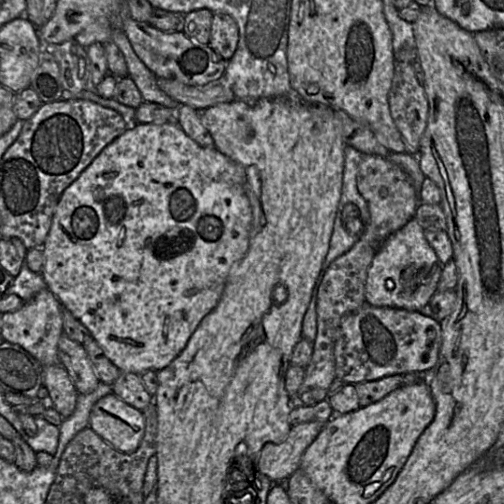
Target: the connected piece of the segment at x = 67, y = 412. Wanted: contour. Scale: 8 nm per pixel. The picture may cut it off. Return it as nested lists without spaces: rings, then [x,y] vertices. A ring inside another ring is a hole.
[[[61,364],[44,366],[43,385],[49,391],[52,407],[63,419],[71,416],[79,393],[65,367]]]

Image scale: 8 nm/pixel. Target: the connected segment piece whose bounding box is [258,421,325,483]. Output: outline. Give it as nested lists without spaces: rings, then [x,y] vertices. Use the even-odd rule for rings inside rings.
[[[300,423],[291,427],[287,438],[279,444],[266,443],[259,456],[258,469],[273,483],[279,483],[300,468],[305,450],[315,440],[325,423]]]

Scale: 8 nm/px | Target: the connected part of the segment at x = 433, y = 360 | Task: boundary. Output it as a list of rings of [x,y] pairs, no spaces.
[[[364,302],[341,322],[334,346],[336,377],[357,384],[396,374],[428,373],[437,364],[441,342],[441,323],[434,318]]]

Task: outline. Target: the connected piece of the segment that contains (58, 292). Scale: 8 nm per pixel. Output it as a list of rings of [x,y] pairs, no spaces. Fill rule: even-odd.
[[[175,121],[134,124],[107,145],[61,195],[42,246],[44,265],[41,274],[47,288],[90,331],[110,361],[121,372],[141,376],[147,371],[160,371],[167,367],[185,348],[202,319],[217,306],[231,268],[248,252],[252,219],[252,207],[244,191],[241,172],[234,161],[215,147],[198,145]]]

